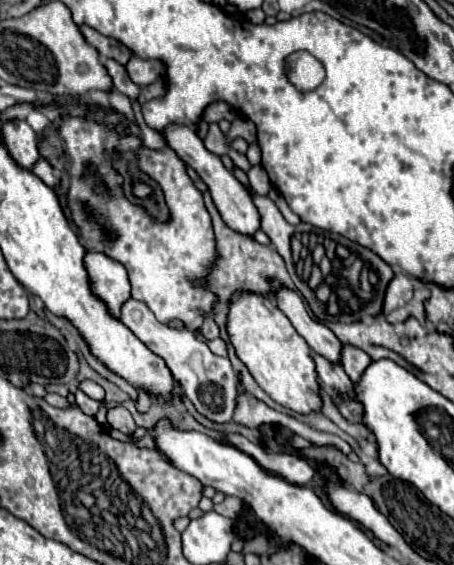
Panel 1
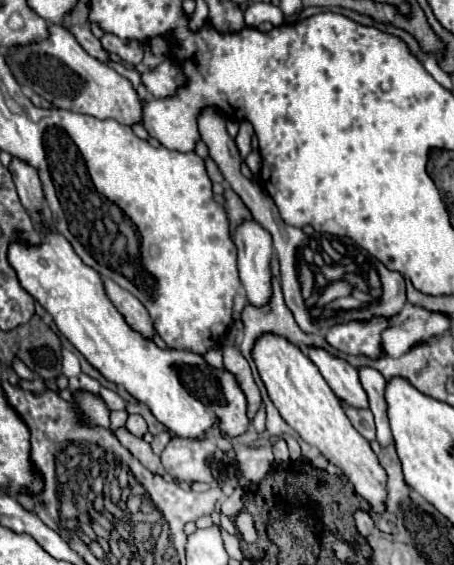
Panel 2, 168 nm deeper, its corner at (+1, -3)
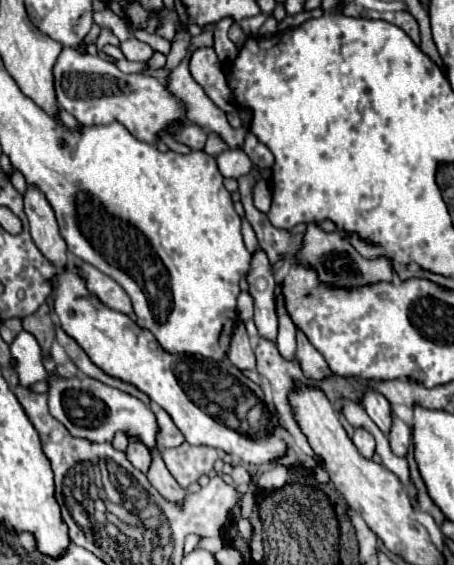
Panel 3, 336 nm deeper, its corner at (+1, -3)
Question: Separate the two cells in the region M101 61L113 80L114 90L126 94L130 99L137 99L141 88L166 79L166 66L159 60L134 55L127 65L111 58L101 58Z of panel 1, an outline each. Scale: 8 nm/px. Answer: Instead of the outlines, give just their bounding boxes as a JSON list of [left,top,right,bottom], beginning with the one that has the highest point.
[[126,55,166,88],[101,58,141,99]]

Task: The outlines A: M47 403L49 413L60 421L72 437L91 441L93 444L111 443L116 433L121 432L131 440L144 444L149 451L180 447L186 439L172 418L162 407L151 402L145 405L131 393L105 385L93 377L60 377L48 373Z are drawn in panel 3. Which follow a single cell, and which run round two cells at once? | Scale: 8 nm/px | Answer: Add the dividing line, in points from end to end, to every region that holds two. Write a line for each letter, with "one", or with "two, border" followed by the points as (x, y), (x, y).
A: two, border (149, 405), (155, 414), (159, 426), (156, 440), (160, 448)

